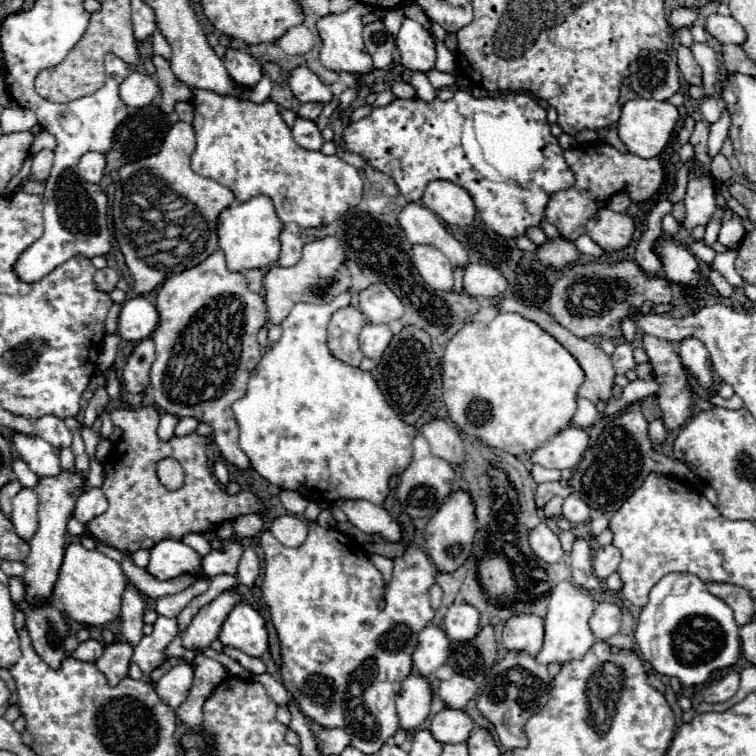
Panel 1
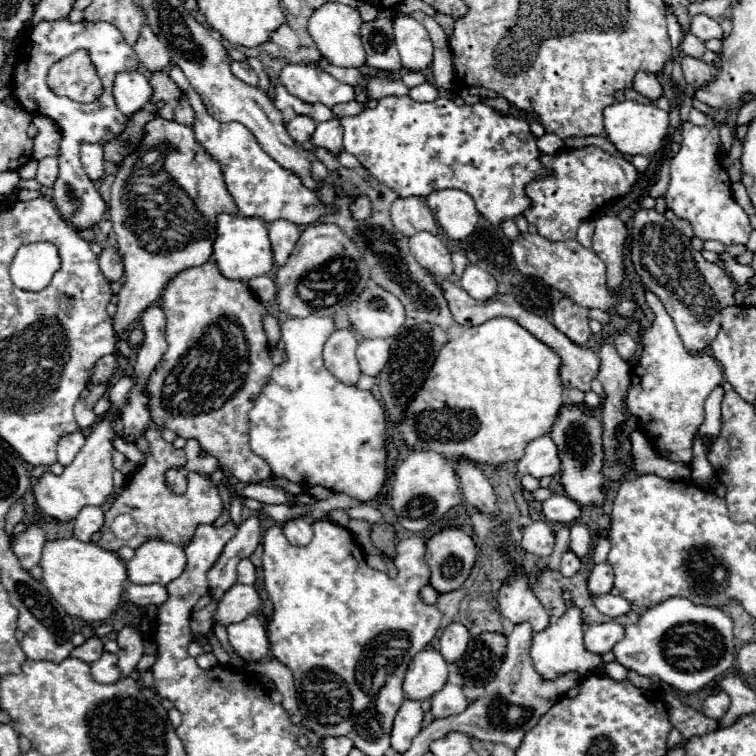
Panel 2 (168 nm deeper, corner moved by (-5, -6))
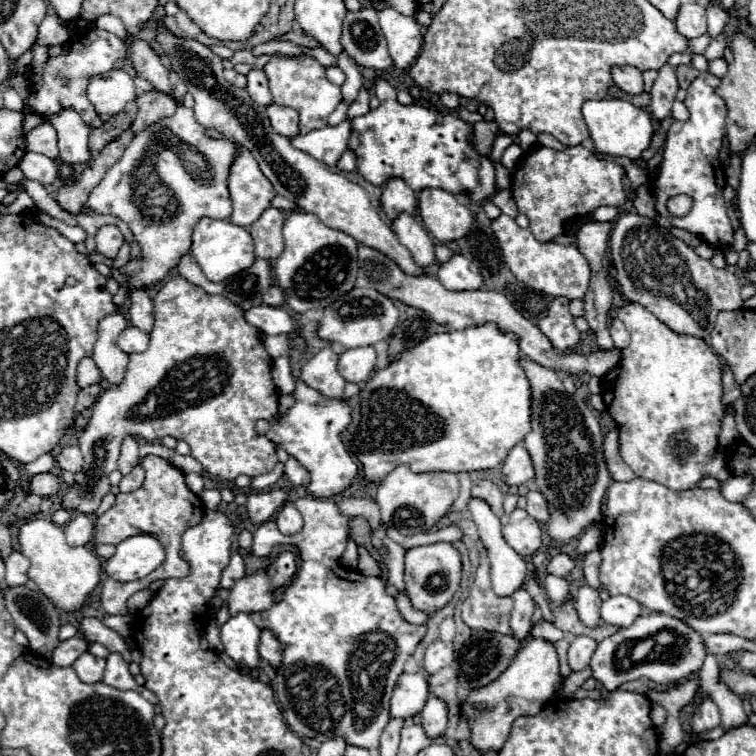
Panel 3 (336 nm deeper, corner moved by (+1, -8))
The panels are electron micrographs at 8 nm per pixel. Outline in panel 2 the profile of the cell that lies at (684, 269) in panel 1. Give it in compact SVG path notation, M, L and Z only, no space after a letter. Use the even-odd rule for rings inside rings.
M638 210L630 230L630 258L636 274L646 290L654 292L676 324L676 330L690 352L700 352L710 346L720 330L722 310L734 306L734 280L730 274L702 258L670 220L656 210Z

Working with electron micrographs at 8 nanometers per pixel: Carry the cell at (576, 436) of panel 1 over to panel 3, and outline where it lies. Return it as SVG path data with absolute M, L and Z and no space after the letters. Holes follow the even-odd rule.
M516 444L502 464L502 480L508 486L520 486L534 478L534 464L524 444Z

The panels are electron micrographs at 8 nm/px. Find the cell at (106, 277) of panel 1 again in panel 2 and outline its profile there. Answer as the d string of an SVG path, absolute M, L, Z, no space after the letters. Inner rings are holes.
M106 246L106 248L100 252L100 270L104 272L104 276L106 276L110 282L122 278L124 264L122 264L122 258L120 258L120 254L118 254L118 248Z

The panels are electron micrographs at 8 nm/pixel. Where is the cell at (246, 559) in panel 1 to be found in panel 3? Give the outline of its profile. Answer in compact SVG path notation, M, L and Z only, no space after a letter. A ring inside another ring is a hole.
M234 550L232 556L230 556L230 564L228 564L228 566L224 568L224 572L222 572L220 586L226 588L226 590L230 590L230 588L236 584L236 580L240 580L242 576L246 576L246 568L244 568L244 562L242 562L240 552Z

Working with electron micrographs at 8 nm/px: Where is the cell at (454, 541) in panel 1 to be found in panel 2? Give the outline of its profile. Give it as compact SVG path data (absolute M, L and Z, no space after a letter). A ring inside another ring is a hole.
M446 528L434 534L426 546L430 566L430 586L438 594L458 590L476 560L474 540L460 528Z

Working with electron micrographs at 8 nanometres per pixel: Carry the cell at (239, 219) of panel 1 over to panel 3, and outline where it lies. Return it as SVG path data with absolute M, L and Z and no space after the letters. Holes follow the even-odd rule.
M202 218L196 224L190 252L196 258L196 262L200 264L206 278L212 282L222 282L230 276L242 272L242 268L250 268L250 264L254 264L254 260L256 260L254 242L250 240L248 228L238 226L230 220L216 220L216 218Z

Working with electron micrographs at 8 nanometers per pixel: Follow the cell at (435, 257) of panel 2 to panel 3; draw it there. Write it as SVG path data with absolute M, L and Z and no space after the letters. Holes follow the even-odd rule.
M400 214L392 222L392 230L420 268L430 268L432 264L436 264L434 240L428 236L424 226L414 216Z

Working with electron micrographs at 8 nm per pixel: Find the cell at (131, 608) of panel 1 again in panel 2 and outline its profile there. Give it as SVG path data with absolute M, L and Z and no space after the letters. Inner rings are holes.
M124 626L118 632L118 668L122 672L122 676L126 678L138 664L138 660L144 654L144 640L142 636L132 628L132 626Z

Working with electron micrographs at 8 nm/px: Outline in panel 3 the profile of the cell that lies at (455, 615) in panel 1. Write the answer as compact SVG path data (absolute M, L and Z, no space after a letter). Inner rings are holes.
M436 640L426 648L426 656L424 656L424 668L428 672L428 676L432 676L434 672L438 672L440 668L446 668L454 662L454 646L452 642L442 642Z

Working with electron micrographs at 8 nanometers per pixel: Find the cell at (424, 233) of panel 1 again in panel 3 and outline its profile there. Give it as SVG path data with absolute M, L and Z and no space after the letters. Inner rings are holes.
M392 178L386 182L380 202L388 220L396 220L402 212L410 216L416 214L416 192L400 178Z

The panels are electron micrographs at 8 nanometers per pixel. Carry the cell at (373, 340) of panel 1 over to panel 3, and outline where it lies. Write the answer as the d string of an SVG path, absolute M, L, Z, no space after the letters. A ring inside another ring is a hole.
M372 346L350 348L340 354L338 370L350 382L366 382L376 368L376 350Z

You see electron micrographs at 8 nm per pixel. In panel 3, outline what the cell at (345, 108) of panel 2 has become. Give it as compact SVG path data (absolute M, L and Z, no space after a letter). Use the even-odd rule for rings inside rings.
M362 88L360 94L358 94L358 98L350 104L350 108L348 108L348 112L346 112L346 118L352 120L352 118L356 118L356 116L366 114L366 112L370 110L370 108L368 108L368 100L370 100L370 92L368 92L366 88Z

